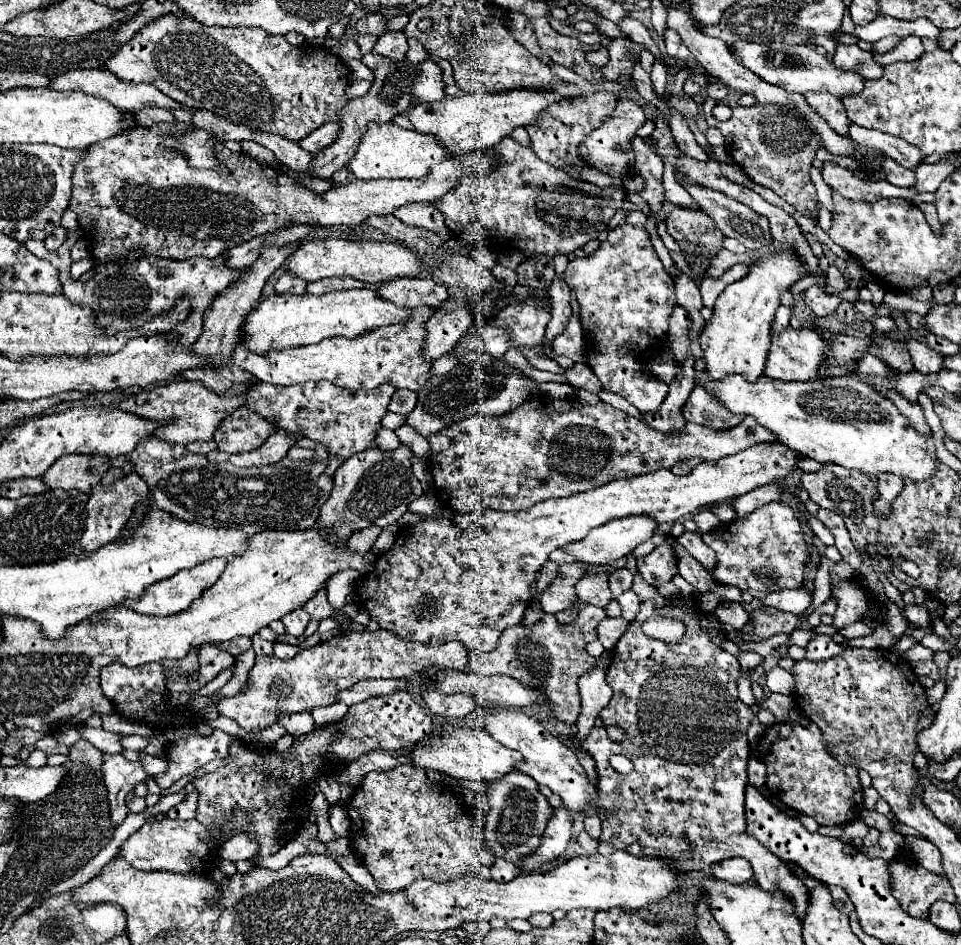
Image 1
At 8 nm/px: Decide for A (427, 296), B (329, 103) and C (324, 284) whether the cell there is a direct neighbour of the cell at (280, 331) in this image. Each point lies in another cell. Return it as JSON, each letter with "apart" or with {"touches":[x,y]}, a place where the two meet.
{"A":{"touches":[393,301]},"B":"apart","C":{"touches":[335,290]}}

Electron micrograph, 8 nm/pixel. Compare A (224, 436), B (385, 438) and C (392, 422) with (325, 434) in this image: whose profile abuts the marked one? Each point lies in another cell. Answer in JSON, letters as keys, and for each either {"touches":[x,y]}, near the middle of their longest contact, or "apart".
{"A":{"touches":[260,415]},"B":{"touches":[376,436]},"C":{"touches":[382,418]}}

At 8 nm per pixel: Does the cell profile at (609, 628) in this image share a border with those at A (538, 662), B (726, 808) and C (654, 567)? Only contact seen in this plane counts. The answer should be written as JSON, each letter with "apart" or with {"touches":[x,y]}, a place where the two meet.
{"A":{"touches":[598,624]},"B":{"touches":[619,637]},"C":"apart"}

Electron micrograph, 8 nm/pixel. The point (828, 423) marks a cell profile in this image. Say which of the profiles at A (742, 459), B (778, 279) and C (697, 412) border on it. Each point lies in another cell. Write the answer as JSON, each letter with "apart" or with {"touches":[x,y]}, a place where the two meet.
{"A":{"touches":[787,447]},"B":{"touches":[732,373]},"C":{"touches":[718,401]}}

